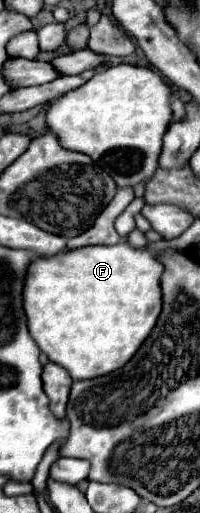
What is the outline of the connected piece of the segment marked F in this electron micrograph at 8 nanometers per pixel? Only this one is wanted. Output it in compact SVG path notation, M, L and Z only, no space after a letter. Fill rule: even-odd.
M126 242L114 246L82 246L62 250L54 256L38 256L26 268L22 300L28 320L28 332L38 348L70 374L72 380L96 378L122 368L150 334L162 308L158 278L162 264L144 248L132 248Z

